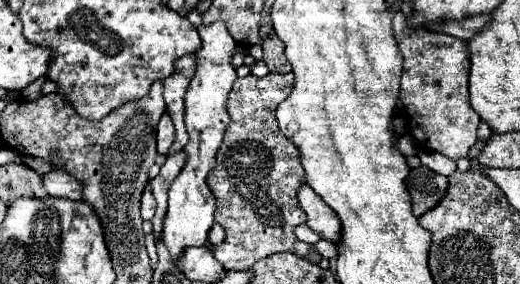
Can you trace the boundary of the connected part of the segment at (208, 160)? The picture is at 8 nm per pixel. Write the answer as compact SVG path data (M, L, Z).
M214 22L214 26L200 26L200 38L202 48L196 52L198 70L194 74L194 80L190 82L190 90L186 92L186 110L184 120L190 134L190 142L184 148L188 154L186 166L182 172L174 178L174 182L168 188L168 212L164 218L164 234L162 242L170 250L170 256L178 260L188 246L206 246L208 244L208 230L214 224L214 194L210 194L210 188L206 186L206 178L216 162L216 152L222 144L224 130L230 122L230 116L226 112L226 98L232 88L232 82L238 78L236 70L232 68L232 52L236 48L234 38L230 38L230 32L222 22Z

